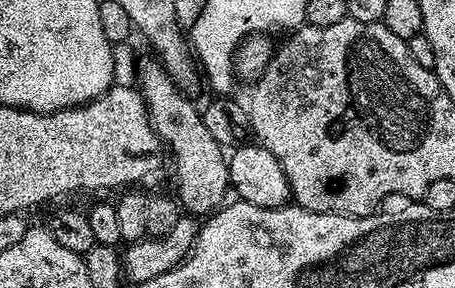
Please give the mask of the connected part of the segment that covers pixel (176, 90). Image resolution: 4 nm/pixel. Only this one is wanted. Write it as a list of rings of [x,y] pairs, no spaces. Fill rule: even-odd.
[[[151,54],[146,55],[140,55],[137,60],[137,87],[143,95],[156,136],[171,151],[171,172],[175,175],[176,184],[174,195],[184,213],[196,218],[206,217],[218,212],[228,199],[231,183],[228,157],[206,130],[200,109],[195,109],[194,102],[187,100],[188,93],[176,86],[170,74],[163,69],[162,60]]]

